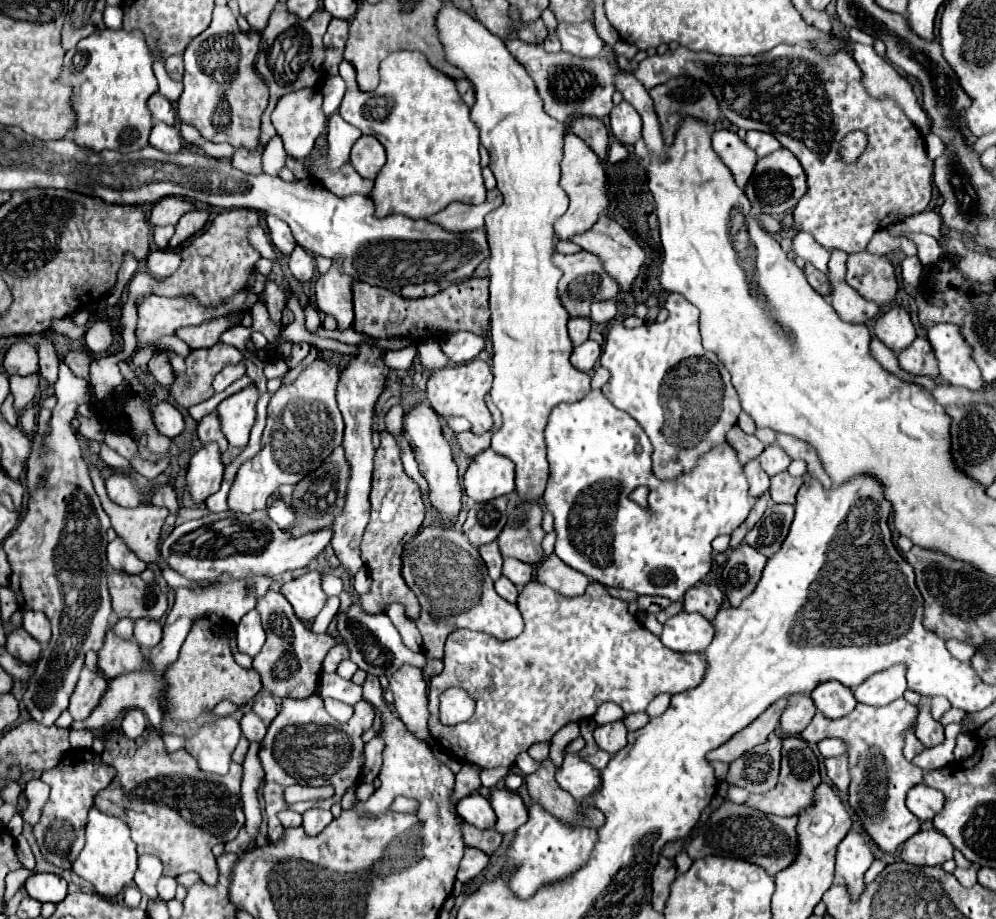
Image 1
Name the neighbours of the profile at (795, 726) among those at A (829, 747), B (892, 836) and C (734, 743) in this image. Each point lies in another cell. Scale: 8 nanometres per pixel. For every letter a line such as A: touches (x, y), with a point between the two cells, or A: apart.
A: apart
B: touches (809, 723)
C: touches (783, 710)

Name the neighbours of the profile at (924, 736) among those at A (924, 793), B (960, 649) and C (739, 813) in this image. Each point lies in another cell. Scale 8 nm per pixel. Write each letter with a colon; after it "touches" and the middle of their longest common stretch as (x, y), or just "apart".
A: apart
B: apart
C: apart

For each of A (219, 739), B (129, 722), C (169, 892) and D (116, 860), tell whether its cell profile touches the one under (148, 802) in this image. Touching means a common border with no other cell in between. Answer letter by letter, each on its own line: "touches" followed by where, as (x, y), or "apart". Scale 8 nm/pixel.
A: touches (205, 770)
B: touches (131, 738)
C: touches (169, 876)
D: touches (120, 820)

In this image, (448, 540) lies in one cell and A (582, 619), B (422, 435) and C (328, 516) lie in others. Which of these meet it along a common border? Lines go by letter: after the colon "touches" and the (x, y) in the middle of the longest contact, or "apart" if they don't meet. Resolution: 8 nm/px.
A: touches (487, 633)
B: touches (444, 523)
C: apart

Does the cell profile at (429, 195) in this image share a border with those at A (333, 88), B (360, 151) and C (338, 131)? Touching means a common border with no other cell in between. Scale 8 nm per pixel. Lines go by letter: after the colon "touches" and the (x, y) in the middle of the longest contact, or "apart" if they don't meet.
A: touches (341, 100)
B: touches (384, 150)
C: touches (349, 122)

